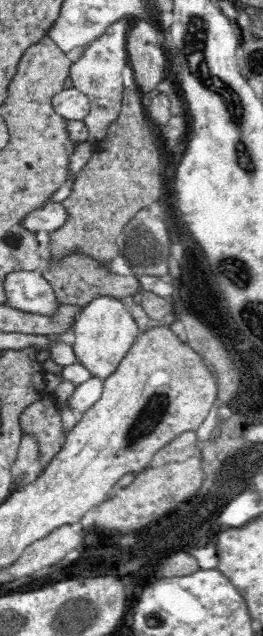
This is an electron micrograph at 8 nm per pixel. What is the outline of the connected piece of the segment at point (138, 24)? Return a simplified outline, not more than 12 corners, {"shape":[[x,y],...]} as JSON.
{"shape":[[145,19],[127,34],[128,64],[141,94],[165,74],[159,31]]}

